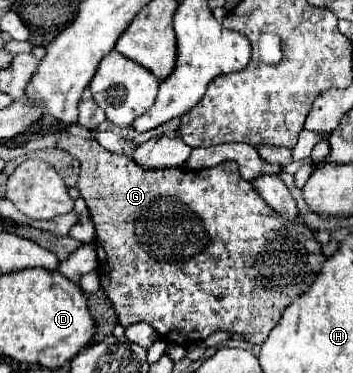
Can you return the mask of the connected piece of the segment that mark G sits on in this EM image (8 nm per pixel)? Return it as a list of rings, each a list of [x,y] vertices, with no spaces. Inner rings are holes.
[[[62,134],[62,138],[58,140],[58,148],[64,148],[66,152],[70,152],[80,162],[78,190],[80,190],[82,198],[86,200],[88,210],[90,210],[92,220],[94,220],[94,226],[96,226],[96,250],[98,250],[98,264],[100,264],[100,268],[98,268],[100,284],[102,284],[106,296],[110,298],[122,328],[128,328],[130,324],[136,324],[136,322],[148,322],[160,334],[162,340],[166,340],[168,344],[178,344],[178,346],[190,346],[198,340],[208,338],[212,332],[218,332],[218,330],[238,332],[248,342],[262,344],[268,338],[270,330],[280,320],[284,308],[310,288],[310,284],[314,282],[314,278],[320,272],[320,266],[326,260],[322,256],[320,244],[314,238],[314,232],[304,224],[296,224],[292,228],[286,222],[286,218],[276,216],[274,210],[254,190],[254,186],[250,182],[242,180],[242,176],[238,174],[236,162],[222,162],[214,168],[202,168],[202,170],[188,170],[188,168],[146,170],[146,168],[136,166],[132,162],[132,158],[128,158],[128,156],[118,156],[118,154],[106,152],[96,140],[88,140],[88,138],[72,136],[72,134],[70,136]],[[268,254],[274,254],[274,262],[264,262],[264,258]]]

